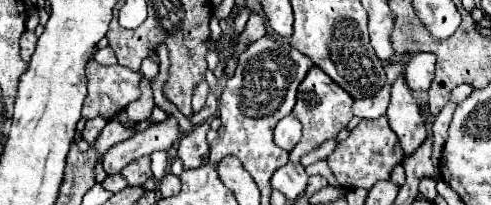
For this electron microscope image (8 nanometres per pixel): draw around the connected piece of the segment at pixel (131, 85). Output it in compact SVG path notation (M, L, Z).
M95 60L87 62L87 88L89 94L83 104L83 118L93 120L103 116L105 120L113 120L127 104L139 100L141 90L137 78L141 78L131 68L121 64L101 66Z

